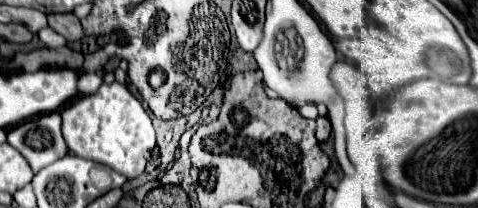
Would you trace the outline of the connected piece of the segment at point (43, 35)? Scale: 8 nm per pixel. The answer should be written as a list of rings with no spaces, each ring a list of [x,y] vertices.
[[[50,27],[42,29],[42,31],[38,33],[38,37],[40,37],[40,41],[42,41],[46,47],[50,47],[50,49],[58,49],[58,47],[64,47],[64,45],[66,45],[66,39],[64,39],[62,35],[58,35],[56,31],[52,31]]]

